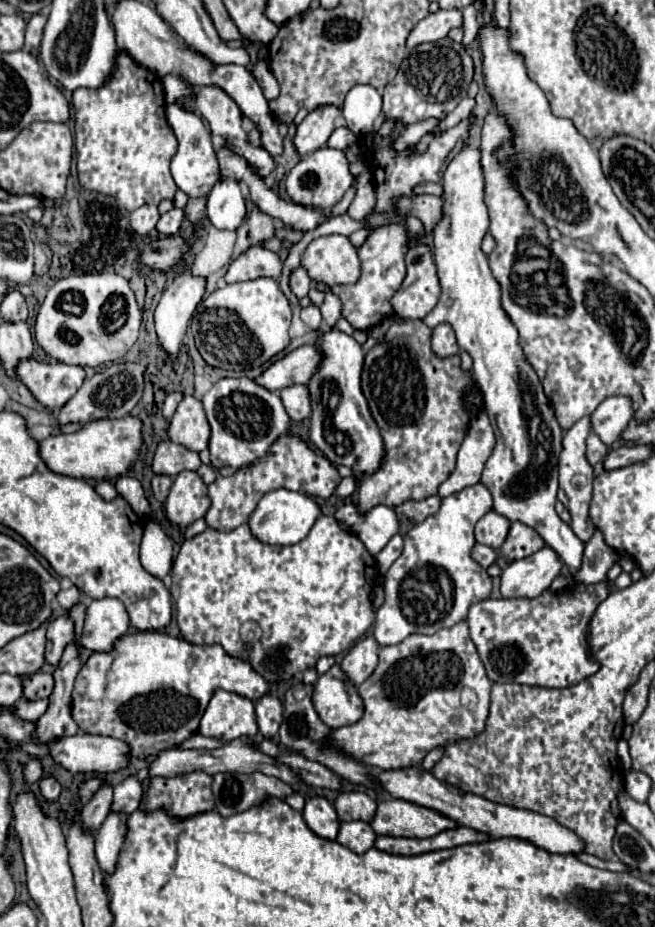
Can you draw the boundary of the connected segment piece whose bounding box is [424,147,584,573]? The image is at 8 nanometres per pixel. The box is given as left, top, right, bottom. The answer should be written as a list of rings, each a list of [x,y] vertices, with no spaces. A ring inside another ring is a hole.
[[[464,147],[462,153],[448,165],[444,173],[444,217],[434,229],[434,263],[438,269],[440,279],[440,299],[438,305],[424,317],[424,323],[434,329],[438,323],[450,323],[460,349],[468,351],[474,361],[474,379],[484,395],[484,411],[488,417],[492,417],[494,433],[496,433],[496,447],[486,461],[486,467],[482,471],[482,485],[492,493],[494,497],[494,511],[504,515],[510,521],[520,521],[532,529],[536,529],[548,547],[552,547],[560,559],[568,565],[570,573],[576,573],[582,561],[584,543],[574,535],[568,523],[564,523],[556,511],[556,483],[558,483],[558,469],[556,469],[556,457],[562,449],[562,429],[554,417],[554,411],[550,409],[550,403],[542,391],[542,385],[532,371],[532,367],[526,363],[524,353],[518,345],[518,331],[514,323],[506,317],[504,309],[500,307],[500,285],[490,273],[488,257],[482,253],[480,243],[484,235],[488,233],[488,211],[482,201],[484,195],[484,177],[480,167],[480,151],[472,147]]]

